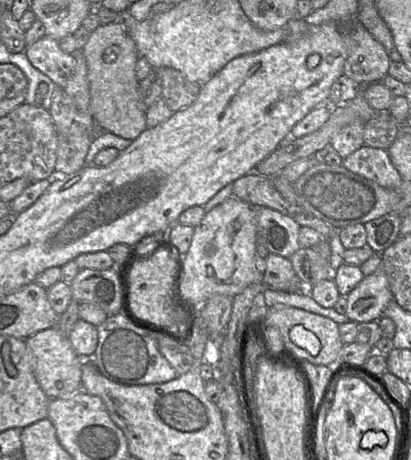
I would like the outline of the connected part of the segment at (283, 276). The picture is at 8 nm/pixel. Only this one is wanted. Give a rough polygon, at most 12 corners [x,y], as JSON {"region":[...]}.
{"region":[[270,253],[263,284],[307,292],[288,258]]}

